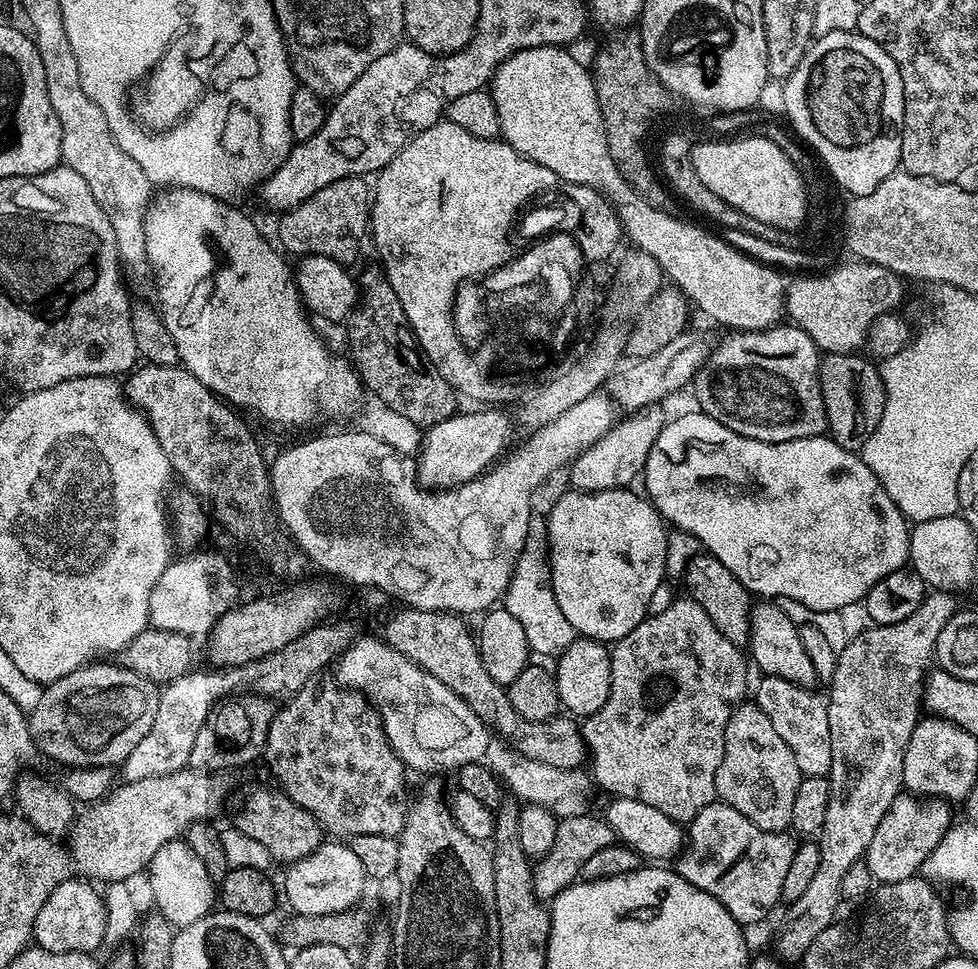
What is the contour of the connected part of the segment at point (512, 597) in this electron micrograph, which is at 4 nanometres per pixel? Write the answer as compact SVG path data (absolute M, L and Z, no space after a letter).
M534 526L529 529L527 542L520 552L511 584L505 592L504 607L520 621L527 636L531 651L559 657L577 639L578 634L566 621L554 596L552 570L548 562L548 538L545 527Z

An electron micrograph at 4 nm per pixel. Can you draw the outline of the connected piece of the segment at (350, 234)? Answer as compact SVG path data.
M362 176L338 178L330 186L322 186L318 194L306 198L296 208L279 217L275 239L285 253L293 252L296 258L309 254L325 256L339 264L352 266L360 252L360 243L366 240L370 228L370 184Z

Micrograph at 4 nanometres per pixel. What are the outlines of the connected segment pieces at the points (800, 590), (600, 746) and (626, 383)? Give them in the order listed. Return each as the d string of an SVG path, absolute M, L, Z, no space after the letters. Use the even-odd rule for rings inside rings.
M699 410L688 412L685 416L676 416L667 421L663 430L658 434L654 446L644 463L642 481L643 491L647 499L651 500L657 512L673 529L688 532L695 536L706 549L707 555L718 558L742 586L746 586L749 592L760 598L775 598L785 596L797 599L802 605L812 612L847 610L851 604L858 605L865 599L871 588L880 579L894 571L903 569L909 563L908 551L910 550L910 524L904 515L898 510L898 506L886 494L880 480L866 466L863 455L857 454L853 449L838 446L838 442L827 435L814 438L798 438L790 442L778 442L767 444L754 438L746 438L726 426L722 422L714 422L707 414Z
M676 598L662 614L645 616L641 624L634 626L634 630L630 630L630 634L626 634L626 638L615 641L611 645L610 694L606 698L602 710L598 710L592 717L583 721L582 731L587 751L590 753L590 764L592 760L590 772L599 787L601 784L602 787L612 792L610 794L613 797L634 798L638 802L646 802L646 806L654 806L654 810L662 810L662 814L666 814L670 818L681 822L690 822L707 804L711 804L717 799L716 775L718 766L724 757L726 726L730 722L730 714L736 705L745 699L744 691L748 688L750 664L738 645L730 642L730 638L726 638L726 634L722 634L722 630L718 630L718 626L714 626L714 622L710 622L710 614L706 614L706 610L702 610L702 606L698 602L694 602L691 598L683 599Z
M686 330L681 336L674 338L674 342L662 346L658 354L650 354L641 360L632 360L629 368L621 367L608 381L607 395L611 396L621 409L626 408L625 411L632 412L659 405L664 402L660 400L666 399L671 392L676 392L687 384L689 387L695 381L696 371L706 363L714 347L713 341L708 341L700 332L692 331Z

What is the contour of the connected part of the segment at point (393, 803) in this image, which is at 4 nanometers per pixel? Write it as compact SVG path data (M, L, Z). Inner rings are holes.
M332 684L317 692L301 690L287 701L289 704L285 708L277 711L276 717L270 721L270 730L262 749L263 759L268 759L268 768L276 775L281 785L276 784L282 792L309 811L325 833L333 832L336 838L364 834L399 837L404 829L410 800L404 789L405 764L391 748L383 722L371 701L353 688Z

